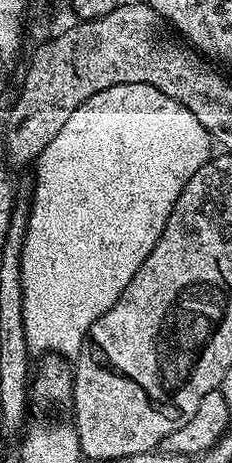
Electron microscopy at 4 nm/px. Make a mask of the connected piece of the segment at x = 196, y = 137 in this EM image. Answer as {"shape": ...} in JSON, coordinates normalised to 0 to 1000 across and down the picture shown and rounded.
{"shape":[[[616,179],[461,188],[461,197],[427,197],[427,205],[392,205],[392,214],[375,214],[375,222],[345,227],[323,248],[306,248],[306,257],[272,266],[272,283],[254,283],[254,292],[237,292],[237,300],[203,309],[203,317],[159,337],[151,350],[159,402],[134,408],[116,508],[99,516],[91,544],[99,715],[116,724],[129,765],[241,767],[315,775],[362,756],[349,752],[375,745],[375,730],[409,689],[453,678],[513,646],[513,637],[530,637],[547,611],[582,603],[582,585],[616,577],[616,559],[634,559],[668,525],[685,525],[685,508],[703,508],[703,490],[789,404],[806,404],[806,387],[823,387],[823,378],[841,378],[841,369],[858,369],[858,361],[875,361],[875,352],[901,348],[909,337],[901,313],[909,315],[909,298],[897,283],[875,274],[875,266],[858,266],[858,257],[841,257],[841,248],[823,248],[823,240],[806,240],[806,231],[789,231],[789,222],[754,222],[754,214],[703,205],[703,197],[668,197],[668,188],[634,188]]]}

